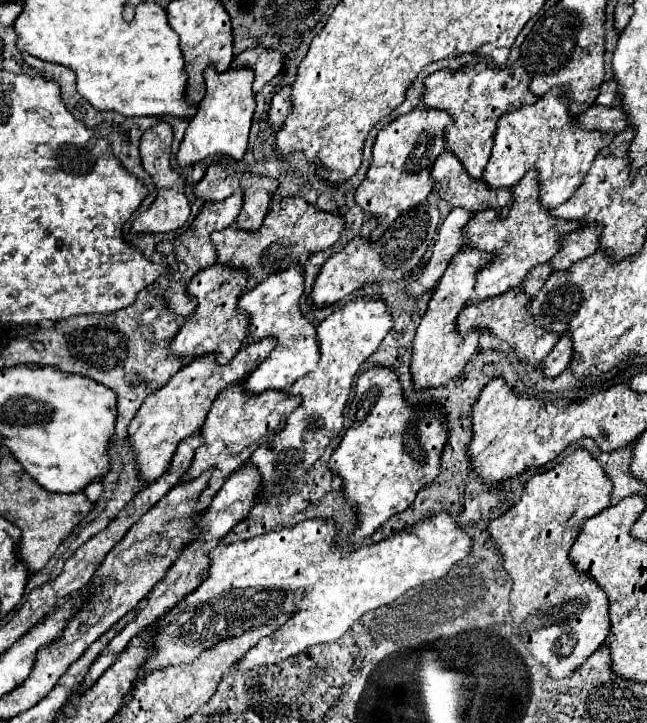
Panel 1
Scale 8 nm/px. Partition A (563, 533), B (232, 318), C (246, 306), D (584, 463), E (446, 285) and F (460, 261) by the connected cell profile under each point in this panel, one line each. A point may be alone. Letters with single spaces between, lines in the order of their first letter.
A D
B
C
E F

